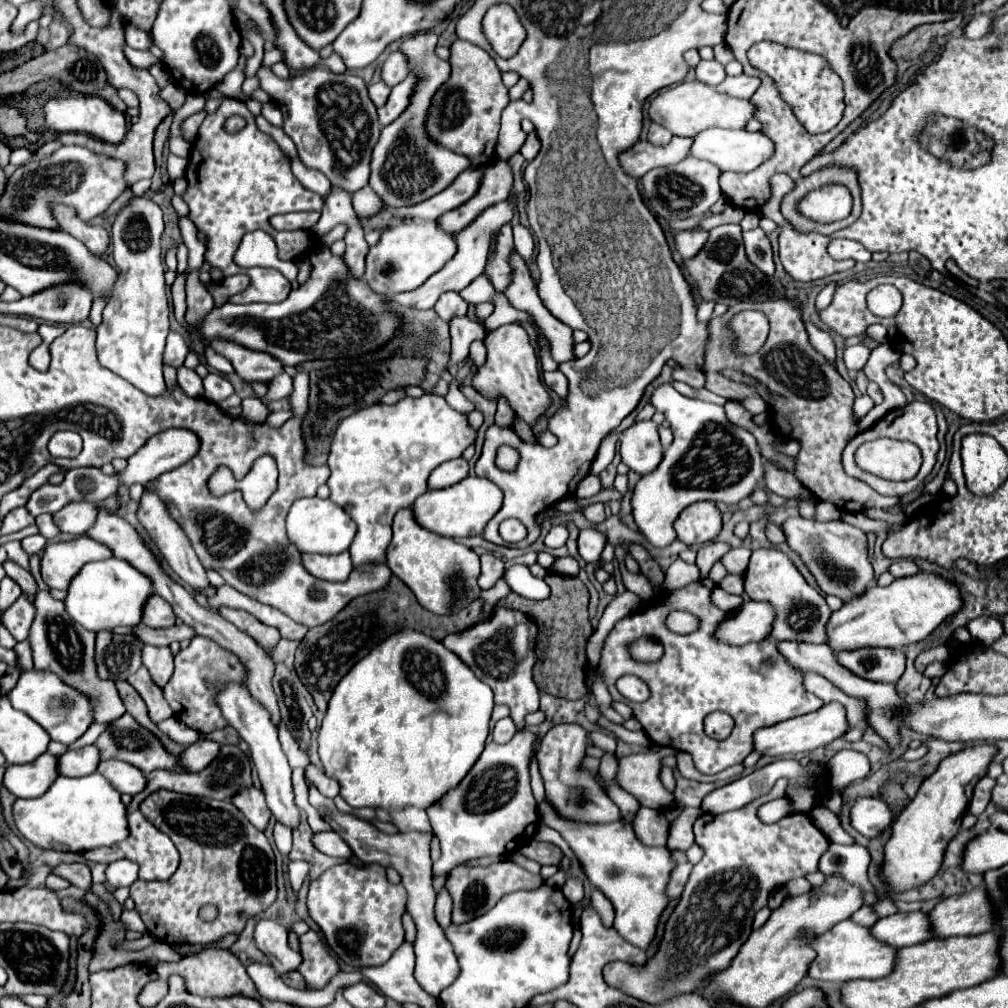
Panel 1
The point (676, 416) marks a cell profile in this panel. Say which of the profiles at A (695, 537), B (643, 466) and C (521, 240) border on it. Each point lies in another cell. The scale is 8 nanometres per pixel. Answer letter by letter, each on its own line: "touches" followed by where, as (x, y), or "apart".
A: touches (686, 507)
B: touches (656, 466)
C: apart

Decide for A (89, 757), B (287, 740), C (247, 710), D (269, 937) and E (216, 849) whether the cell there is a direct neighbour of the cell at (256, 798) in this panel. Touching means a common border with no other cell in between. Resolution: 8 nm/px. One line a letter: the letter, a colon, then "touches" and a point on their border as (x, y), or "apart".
A: apart
B: apart
C: touches (265, 801)
D: apart
E: touches (245, 816)

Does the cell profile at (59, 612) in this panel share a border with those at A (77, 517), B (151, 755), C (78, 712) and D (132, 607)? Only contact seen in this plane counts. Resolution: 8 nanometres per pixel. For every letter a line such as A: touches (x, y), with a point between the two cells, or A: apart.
A: apart
B: touches (118, 718)
C: touches (72, 687)
D: touches (75, 619)

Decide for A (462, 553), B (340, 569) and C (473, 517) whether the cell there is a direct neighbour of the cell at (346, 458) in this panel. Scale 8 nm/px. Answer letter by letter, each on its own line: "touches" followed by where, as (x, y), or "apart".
A: touches (391, 531)
B: touches (351, 559)
C: touches (418, 497)

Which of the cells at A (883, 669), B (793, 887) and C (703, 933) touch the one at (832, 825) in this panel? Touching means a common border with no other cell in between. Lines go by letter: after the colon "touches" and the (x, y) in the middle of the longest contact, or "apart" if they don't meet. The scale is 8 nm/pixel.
A: apart
B: apart
C: touches (818, 828)

